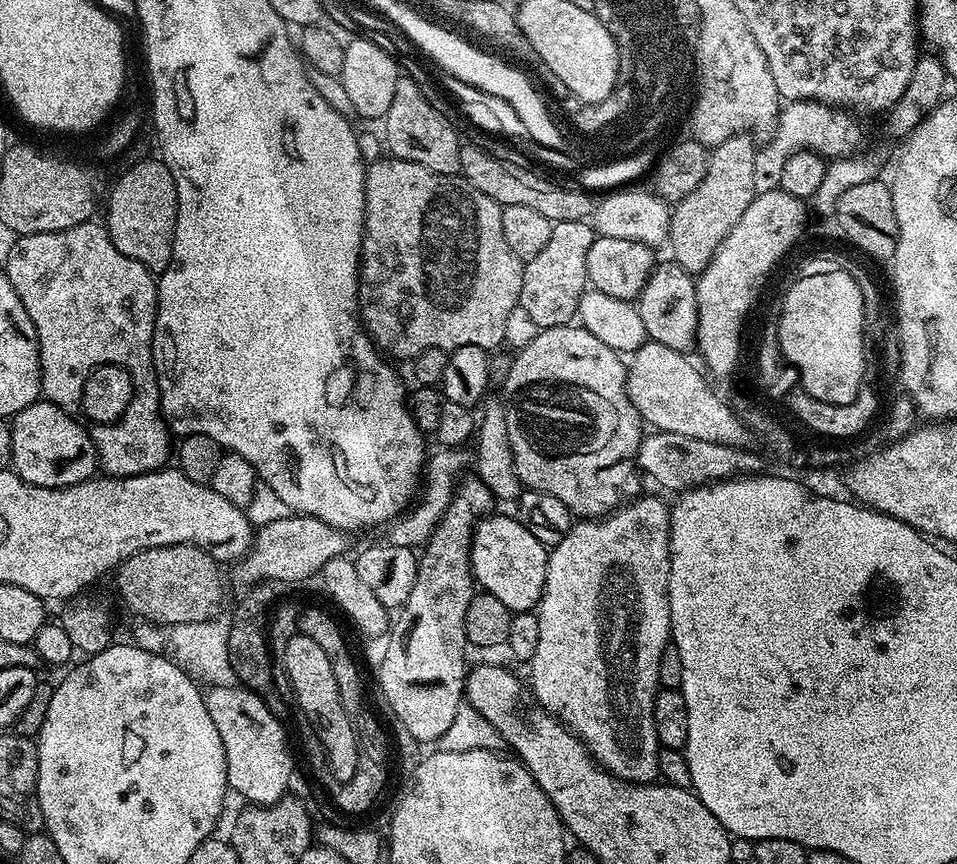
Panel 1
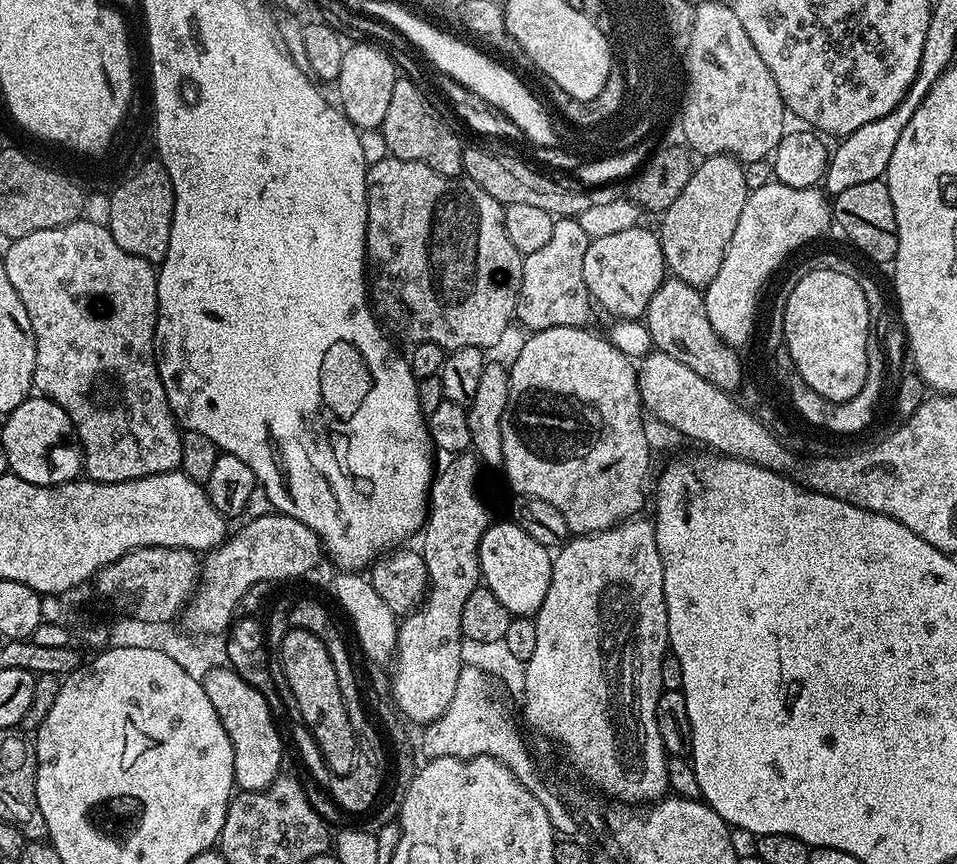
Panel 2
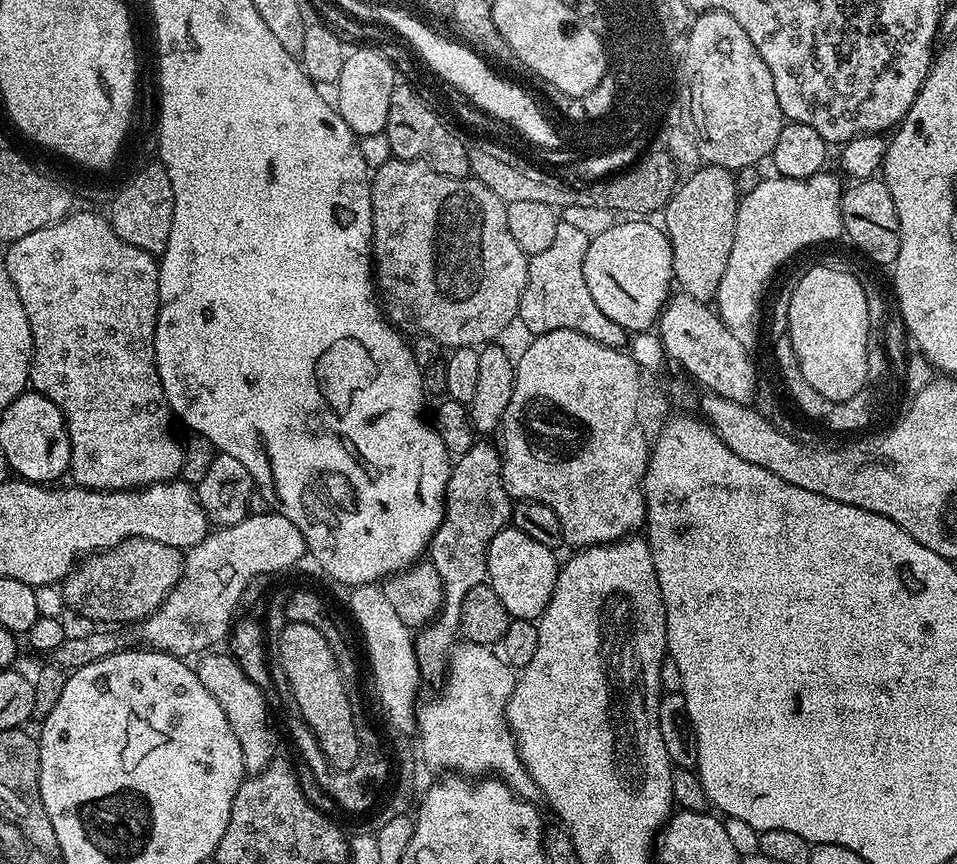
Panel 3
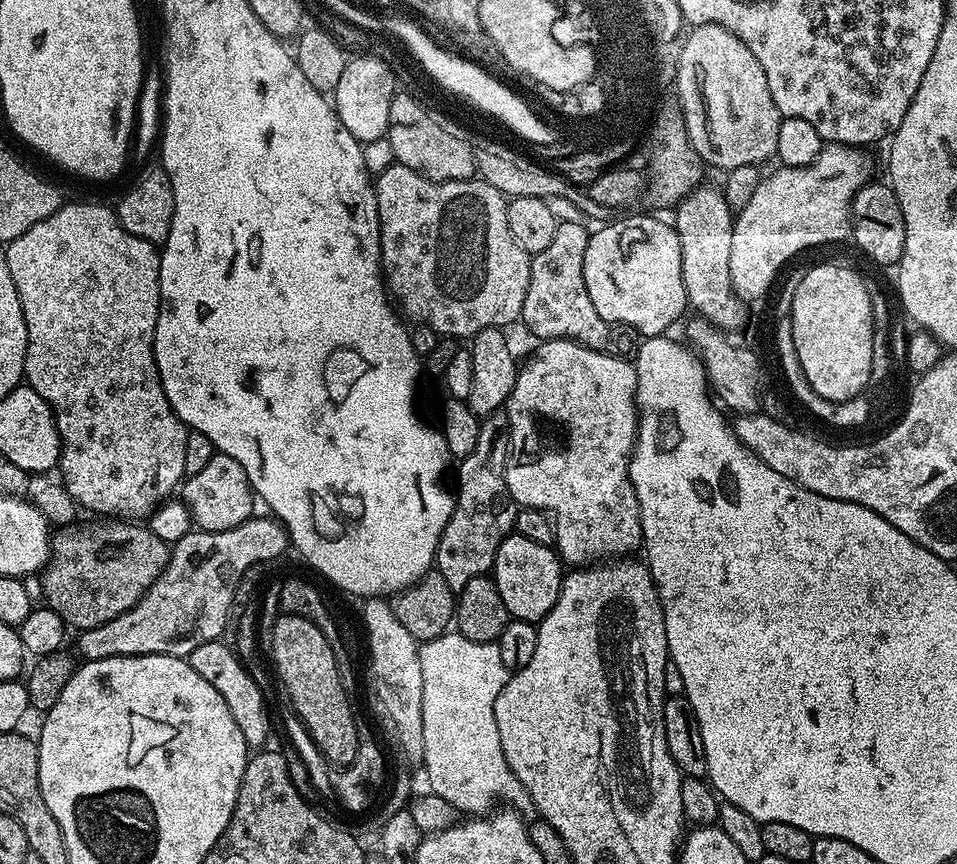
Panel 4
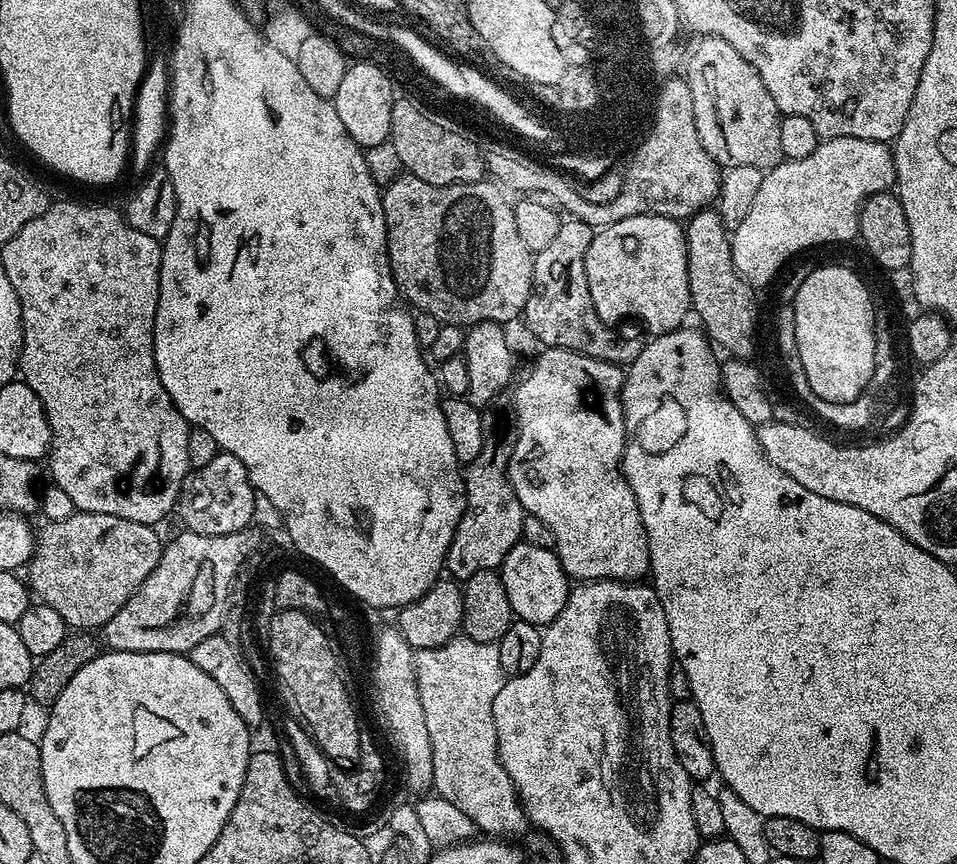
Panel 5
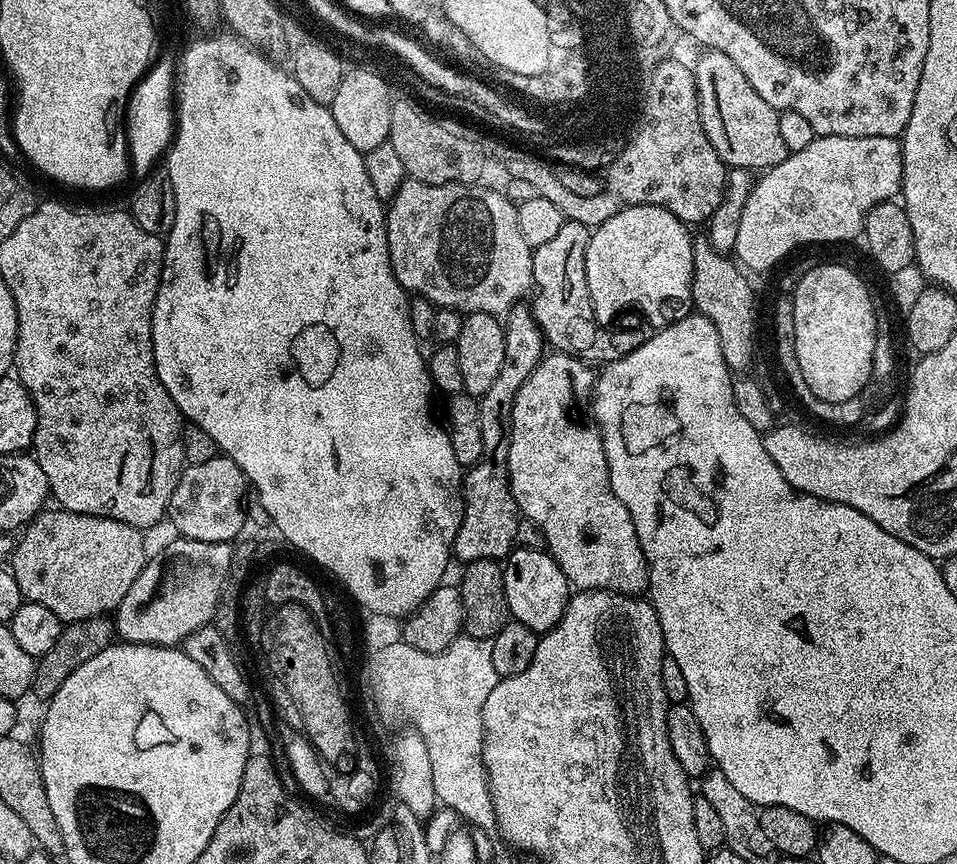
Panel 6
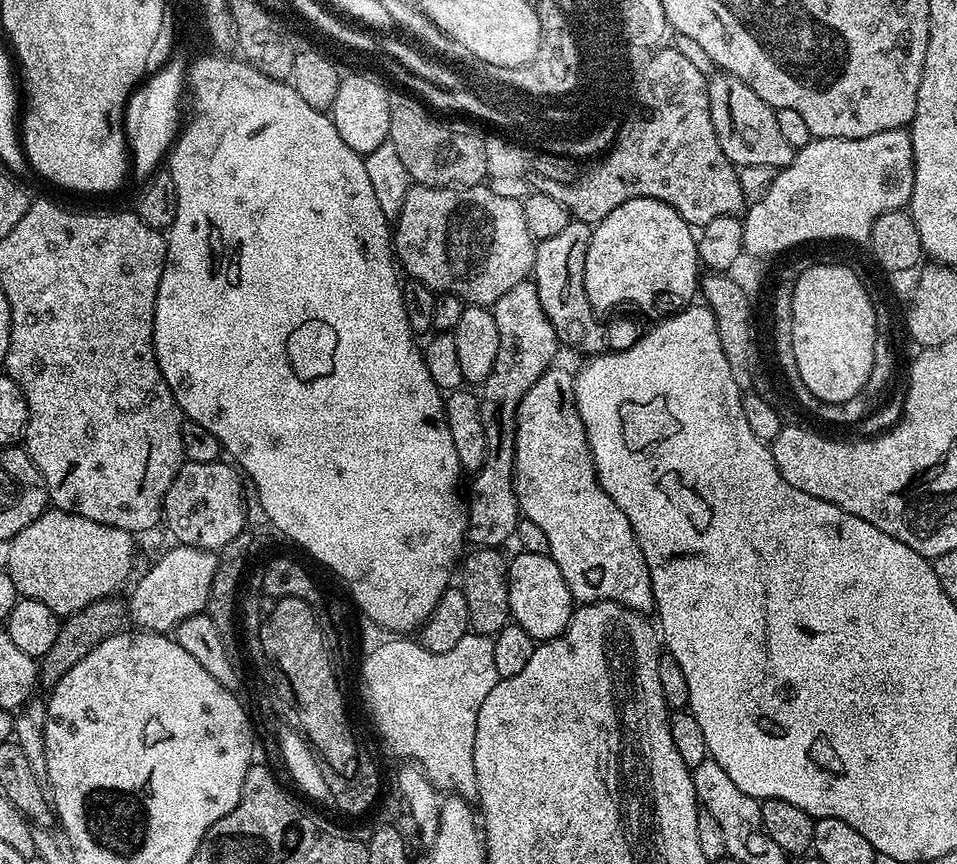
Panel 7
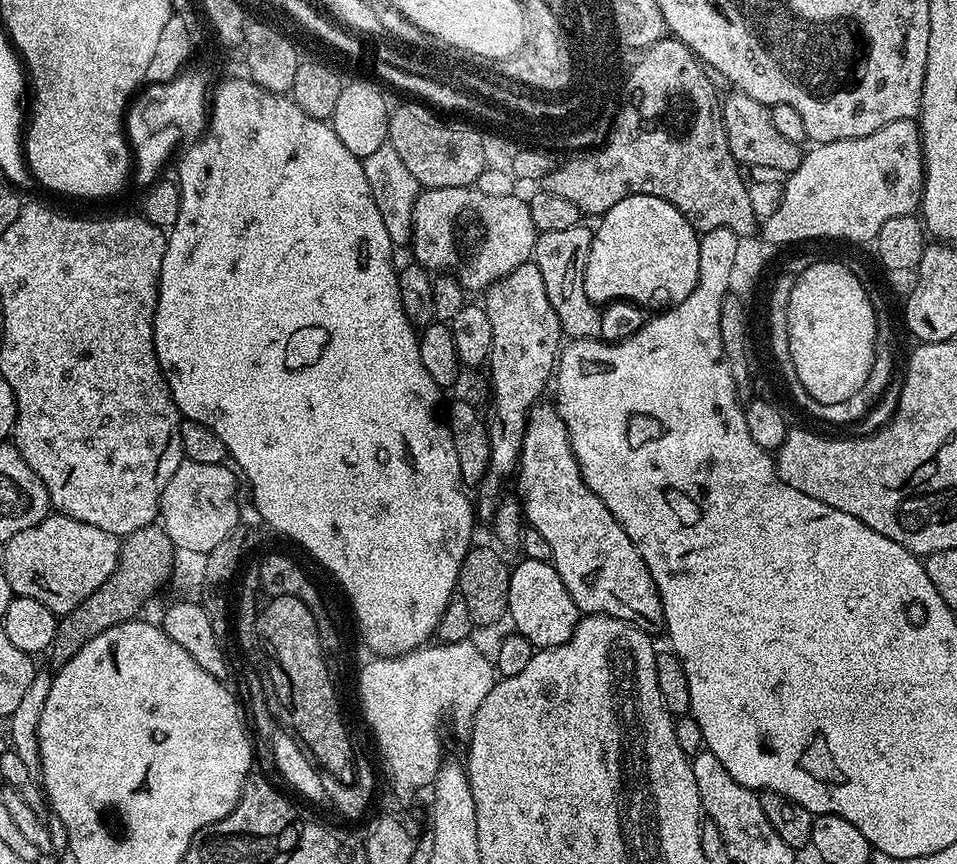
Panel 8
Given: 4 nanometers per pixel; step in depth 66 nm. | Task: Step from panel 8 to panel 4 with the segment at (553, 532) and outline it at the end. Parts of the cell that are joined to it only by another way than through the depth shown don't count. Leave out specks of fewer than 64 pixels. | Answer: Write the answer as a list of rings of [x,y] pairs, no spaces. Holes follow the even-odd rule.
[[[546,340],[535,345],[536,353],[532,360],[519,365],[514,390],[506,405],[506,415],[510,429],[510,447],[506,466],[506,486],[520,508],[540,508],[556,522],[555,551],[561,561],[568,566],[592,566],[597,562],[608,562],[613,558],[624,558],[635,548],[641,547],[644,531],[640,521],[640,503],[628,473],[632,461],[632,451],[636,449],[638,431],[638,409],[636,407],[636,366],[631,359],[611,352],[590,350],[577,344],[575,340]]]

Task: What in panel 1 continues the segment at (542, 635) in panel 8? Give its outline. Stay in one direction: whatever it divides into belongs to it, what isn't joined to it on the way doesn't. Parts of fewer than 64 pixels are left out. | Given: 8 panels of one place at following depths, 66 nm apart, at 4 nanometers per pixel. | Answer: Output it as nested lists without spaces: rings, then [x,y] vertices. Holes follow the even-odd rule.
[[[489,514],[476,525],[472,532],[472,578],[483,591],[494,594],[502,606],[506,606],[513,614],[531,612],[539,605],[540,595],[544,592],[544,583],[548,573],[549,549],[526,526],[520,524],[515,515],[496,516]]]

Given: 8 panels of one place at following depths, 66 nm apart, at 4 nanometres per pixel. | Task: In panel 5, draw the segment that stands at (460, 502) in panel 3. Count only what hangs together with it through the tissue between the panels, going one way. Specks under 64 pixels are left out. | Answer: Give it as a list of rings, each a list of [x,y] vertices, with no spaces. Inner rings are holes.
[[[504,394],[496,397],[491,409],[492,417],[487,417],[482,430],[482,454],[463,469],[466,506],[454,530],[446,561],[447,575],[457,582],[466,581],[482,570],[499,569],[504,555],[522,540],[522,522],[526,513],[522,502],[518,502],[514,490],[508,485],[508,463],[516,433],[511,423],[504,424],[504,419],[510,416],[510,400],[506,397]]]

